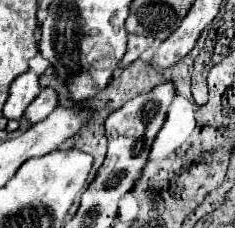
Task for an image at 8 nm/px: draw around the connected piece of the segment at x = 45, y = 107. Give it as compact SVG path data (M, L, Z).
M43 89L43 91L35 97L35 101L27 107L23 119L25 119L27 123L31 123L31 125L33 125L33 123L39 123L39 121L43 121L55 107L57 107L57 95L55 95L55 91L53 91L53 89Z

